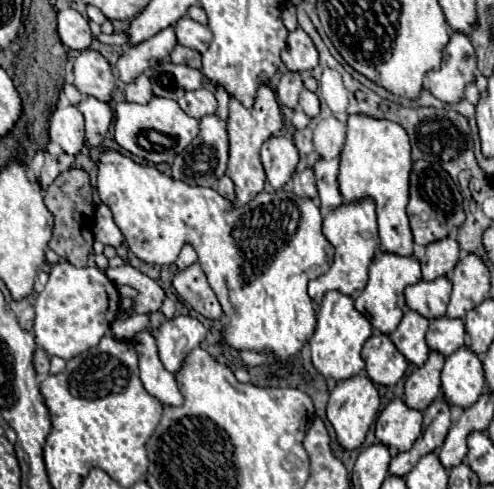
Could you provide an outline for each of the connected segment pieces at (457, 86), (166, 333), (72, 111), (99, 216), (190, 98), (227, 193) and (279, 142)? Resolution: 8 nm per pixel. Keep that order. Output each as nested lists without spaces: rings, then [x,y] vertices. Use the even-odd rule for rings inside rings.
[[[454,32],[448,46],[444,48],[444,58],[440,70],[428,72],[426,86],[442,102],[456,104],[464,98],[464,90],[476,76],[476,54],[470,38]]]
[[[174,316],[162,322],[158,328],[150,328],[156,338],[158,356],[164,368],[176,374],[192,348],[196,348],[206,338],[206,328],[194,316]]]
[[[62,106],[58,108],[50,118],[50,140],[60,144],[66,154],[78,154],[84,146],[84,118],[80,116],[80,110],[76,106]]]
[[[100,204],[96,210],[96,224],[94,224],[94,236],[96,240],[100,240],[104,246],[114,246],[118,248],[124,242],[124,236],[120,232],[120,228],[116,226],[112,212],[108,206]]]
[[[198,88],[198,90],[192,90],[192,92],[186,92],[178,104],[190,112],[192,118],[200,120],[202,116],[208,116],[208,114],[214,114],[216,112],[216,98],[212,94],[210,88]]]
[[[222,176],[222,178],[218,180],[216,192],[220,192],[220,194],[222,194],[224,198],[228,198],[228,200],[234,200],[234,198],[236,198],[236,194],[234,194],[234,182],[232,182],[228,176]]]
[[[272,136],[262,144],[260,160],[266,170],[266,180],[278,190],[290,182],[298,164],[298,150],[292,140],[284,136]]]

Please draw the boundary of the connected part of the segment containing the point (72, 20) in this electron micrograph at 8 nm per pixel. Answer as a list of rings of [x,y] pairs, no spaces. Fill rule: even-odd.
[[[74,8],[58,10],[58,34],[64,46],[72,50],[86,50],[92,42],[88,20]]]

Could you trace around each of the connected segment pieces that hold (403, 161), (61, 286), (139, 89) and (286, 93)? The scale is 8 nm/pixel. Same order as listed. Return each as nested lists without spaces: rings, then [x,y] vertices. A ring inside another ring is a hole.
[[[350,116],[346,142],[340,154],[338,188],[344,202],[358,202],[370,198],[376,204],[376,218],[380,230],[380,252],[398,256],[412,256],[412,230],[408,224],[406,204],[410,188],[410,140],[400,124],[390,120],[372,120],[368,116]]]
[[[60,260],[50,270],[50,280],[36,298],[34,338],[48,356],[70,360],[96,346],[108,334],[120,310],[120,294],[116,286],[98,268],[76,268]]]
[[[138,76],[134,78],[130,84],[126,84],[126,100],[128,102],[138,102],[138,104],[146,104],[154,98],[152,92],[152,84],[148,80],[148,76]]]
[[[284,72],[278,82],[278,88],[276,88],[276,98],[282,106],[288,106],[294,110],[298,106],[298,96],[302,90],[304,90],[304,84],[302,84],[300,74],[298,72]]]

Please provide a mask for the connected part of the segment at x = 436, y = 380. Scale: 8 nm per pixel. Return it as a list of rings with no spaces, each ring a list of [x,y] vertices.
[[[430,352],[426,364],[414,370],[404,384],[404,402],[414,410],[426,410],[440,396],[440,372],[444,358],[438,352]]]

